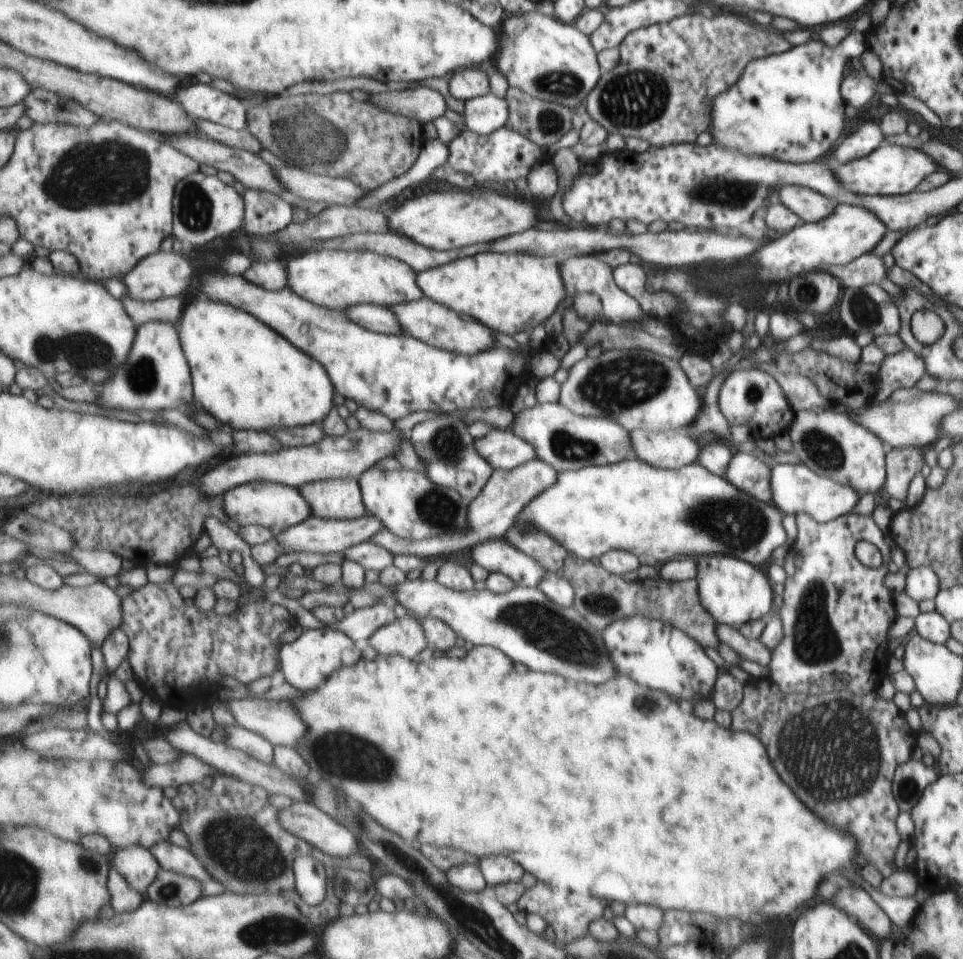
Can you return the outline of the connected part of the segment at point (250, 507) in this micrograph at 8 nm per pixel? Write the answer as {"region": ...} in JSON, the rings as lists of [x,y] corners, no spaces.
{"region":[[[253,482],[239,488],[229,490],[223,496],[223,508],[229,516],[229,520],[239,525],[263,525],[270,528],[276,536],[283,534],[287,528],[297,526],[305,522],[313,515],[311,503],[303,496],[300,487],[291,488],[286,484],[275,482]]]}

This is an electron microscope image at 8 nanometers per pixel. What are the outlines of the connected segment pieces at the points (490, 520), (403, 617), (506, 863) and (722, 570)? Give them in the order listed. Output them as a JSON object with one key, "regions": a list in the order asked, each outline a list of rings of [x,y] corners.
{"regions":[[[[531,460],[525,464],[519,464],[511,470],[493,469],[491,477],[483,486],[477,497],[467,504],[467,532],[465,534],[439,534],[435,538],[421,538],[421,540],[407,540],[391,534],[387,529],[379,530],[375,536],[369,538],[369,542],[383,547],[389,554],[411,555],[425,562],[427,559],[441,559],[449,554],[459,552],[474,544],[485,540],[503,538],[507,529],[515,522],[517,514],[525,508],[527,502],[531,502],[535,496],[539,496],[543,490],[553,486],[557,482],[557,474],[551,466],[538,460]]],[[[404,612],[393,622],[377,628],[366,644],[381,656],[399,655],[406,659],[416,659],[417,654],[427,647],[422,625],[412,614]]],[[[505,856],[481,858],[477,867],[483,876],[486,891],[499,884],[514,884],[523,876],[519,864],[515,864],[513,860],[509,860]]],[[[733,556],[697,558],[696,564],[694,581],[697,583],[699,604],[716,623],[738,628],[765,617],[772,609],[771,600],[774,594],[771,594],[765,572],[761,572],[759,568]]]]}

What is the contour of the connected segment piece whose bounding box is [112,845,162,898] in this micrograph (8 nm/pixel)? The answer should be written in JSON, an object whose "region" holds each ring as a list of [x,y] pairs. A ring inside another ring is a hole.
{"region":[[[131,845],[126,849],[118,849],[113,855],[115,868],[125,876],[125,880],[146,898],[147,890],[156,883],[162,866],[151,849],[144,846]]]}

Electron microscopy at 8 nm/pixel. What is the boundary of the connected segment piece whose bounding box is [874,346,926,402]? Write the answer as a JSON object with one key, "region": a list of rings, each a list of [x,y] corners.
{"region":[[[904,346],[897,354],[885,355],[883,362],[879,364],[879,392],[875,394],[874,401],[883,402],[899,389],[914,388],[925,373],[922,357]]]}

